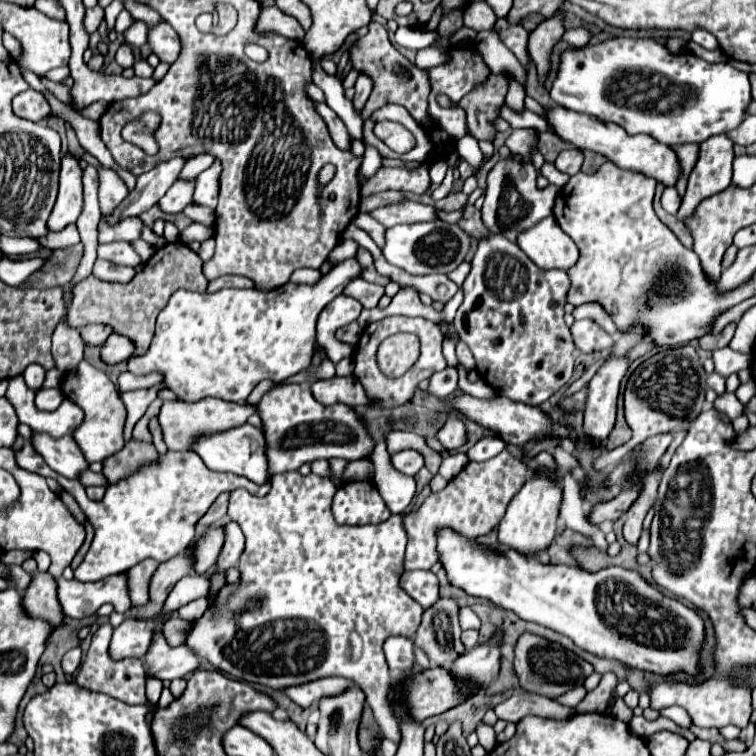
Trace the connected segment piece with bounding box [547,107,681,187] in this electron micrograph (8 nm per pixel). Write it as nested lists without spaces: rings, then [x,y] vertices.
[[[555,107],[551,111],[547,111],[547,119],[553,127],[553,131],[573,143],[575,147],[579,147],[581,151],[591,149],[595,153],[605,155],[611,163],[615,163],[617,167],[635,171],[635,173],[643,173],[645,177],[653,177],[657,183],[663,183],[665,187],[675,185],[681,177],[681,165],[679,165],[679,157],[673,151],[673,147],[669,145],[661,145],[659,141],[653,141],[653,137],[645,137],[645,135],[629,135],[625,133],[625,129],[621,129],[619,125],[613,123],[605,123],[605,121],[597,121],[595,117],[589,115],[581,115],[575,111],[569,111],[565,107]]]

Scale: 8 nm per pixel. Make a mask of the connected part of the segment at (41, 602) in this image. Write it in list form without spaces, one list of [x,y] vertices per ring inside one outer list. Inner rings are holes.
[[[35,559],[23,561],[23,569],[31,573],[31,583],[23,591],[25,613],[31,617],[45,617],[45,621],[53,621],[53,625],[61,627],[65,623],[65,615],[61,613],[61,603],[57,601],[57,581],[45,571],[37,569]]]

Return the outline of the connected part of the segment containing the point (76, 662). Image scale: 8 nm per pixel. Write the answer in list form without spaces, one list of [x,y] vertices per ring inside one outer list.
[[[75,647],[75,649],[67,651],[61,665],[63,665],[65,673],[75,673],[79,669],[79,665],[81,665],[81,647]]]

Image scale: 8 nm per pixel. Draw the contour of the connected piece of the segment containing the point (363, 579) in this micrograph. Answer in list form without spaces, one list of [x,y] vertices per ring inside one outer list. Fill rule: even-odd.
[[[329,459],[331,473],[327,477],[319,477],[319,475],[313,475],[313,473],[301,475],[299,471],[281,473],[281,475],[273,477],[271,491],[265,497],[249,495],[249,491],[245,491],[245,489],[231,491],[231,497],[229,497],[229,519],[239,523],[239,527],[243,529],[245,541],[247,541],[245,543],[247,549],[243,551],[241,561],[239,561],[241,581],[237,585],[225,585],[219,591],[219,597],[217,597],[215,607],[207,609],[205,615],[199,621],[193,623],[191,635],[187,637],[187,645],[201,659],[207,659],[211,665],[215,665],[225,675],[231,675],[233,679],[247,681],[247,683],[261,683],[261,685],[269,685],[269,687],[275,687],[275,689],[283,689],[283,687],[289,687],[289,685],[299,685],[299,683],[307,683],[307,681],[321,679],[321,677],[331,677],[331,675],[335,675],[335,677],[349,677],[355,685],[359,685],[363,689],[363,693],[367,697],[367,703],[373,709],[373,715],[375,715],[375,719],[377,719],[377,723],[379,723],[385,739],[391,739],[395,743],[401,743],[401,731],[399,731],[397,719],[393,717],[393,713],[389,709],[389,703],[387,703],[387,693],[389,693],[391,677],[389,677],[389,669],[387,669],[385,659],[383,659],[383,643],[391,635],[413,637],[413,633],[417,631],[417,627],[421,623],[421,613],[425,609],[421,609],[421,605],[417,605],[417,601],[413,601],[413,597],[409,597],[409,593],[405,593],[405,589],[401,589],[401,581],[399,581],[401,573],[405,571],[405,563],[403,563],[405,561],[405,547],[407,547],[405,525],[403,525],[405,513],[391,515],[385,523],[377,523],[377,525],[337,525],[335,523],[335,517],[333,517],[333,511],[331,511],[331,501],[335,497],[335,491],[339,489],[339,485],[335,481],[343,481],[343,471],[345,471],[347,465],[349,465],[349,461]],[[351,635],[359,635],[359,639],[363,643],[361,657],[359,659],[353,659],[353,653],[351,653]]]

